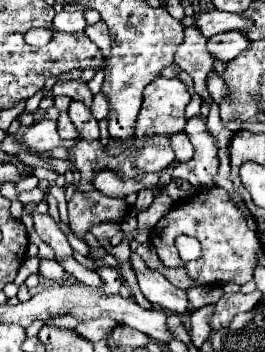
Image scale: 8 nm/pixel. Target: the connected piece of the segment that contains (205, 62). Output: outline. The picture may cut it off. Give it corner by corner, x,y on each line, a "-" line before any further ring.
186,27
184,43
176,51
176,65
186,71
192,79
198,79
198,91
202,89
202,79
214,69
218,59
208,51
208,39
200,35
198,27

